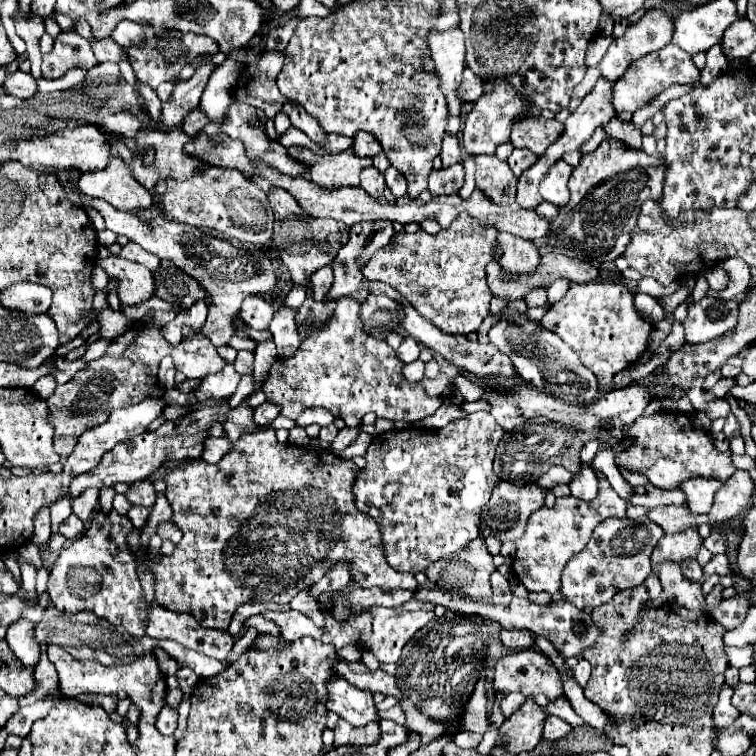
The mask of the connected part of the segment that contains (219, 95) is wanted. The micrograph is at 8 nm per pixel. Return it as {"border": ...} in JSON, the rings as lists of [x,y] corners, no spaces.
{"border":[[[226,59],[212,73],[212,77],[202,93],[202,101],[200,101],[200,111],[204,111],[210,121],[224,117],[226,107],[232,103],[232,99],[230,99],[232,83],[238,81],[240,73],[242,73],[242,63],[238,59]]]}

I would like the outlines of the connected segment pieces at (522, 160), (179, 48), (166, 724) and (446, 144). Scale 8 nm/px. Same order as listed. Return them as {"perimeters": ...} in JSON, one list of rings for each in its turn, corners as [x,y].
{"perimeters":[[[[514,149],[512,155],[508,157],[508,165],[514,171],[514,175],[520,177],[530,165],[534,165],[536,159],[538,159],[538,155],[530,153],[530,149]]],[[[144,25],[144,41],[140,45],[128,47],[128,61],[136,73],[136,79],[156,89],[162,81],[176,79],[186,63],[192,63],[202,55],[214,55],[218,51],[218,43],[206,35],[182,33],[178,29],[156,29],[152,25]]],[[[164,705],[160,715],[158,715],[158,721],[156,721],[156,727],[162,735],[172,735],[176,731],[176,725],[178,725],[178,713],[174,707],[170,705]]],[[[444,131],[444,135],[442,135],[442,153],[440,153],[440,157],[442,157],[442,163],[444,163],[446,167],[450,167],[450,165],[454,165],[454,163],[462,163],[460,145],[458,145],[458,137],[456,137],[456,135]]]]}

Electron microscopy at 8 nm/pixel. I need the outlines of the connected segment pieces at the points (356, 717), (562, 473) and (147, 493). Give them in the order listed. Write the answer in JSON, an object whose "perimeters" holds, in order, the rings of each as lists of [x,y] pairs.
{"perimeters":[[[[330,677],[326,689],[328,689],[326,709],[338,713],[354,727],[362,727],[368,721],[378,719],[370,691],[358,689],[348,681],[342,681],[342,677]]],[[[552,465],[552,467],[538,479],[538,485],[546,487],[546,489],[552,489],[552,487],[558,485],[558,483],[570,483],[570,477],[572,477],[572,473],[570,473],[566,467],[562,467],[562,465]]],[[[136,481],[132,489],[126,493],[126,497],[132,501],[132,505],[142,505],[142,507],[152,507],[156,501],[156,491],[150,481]]]]}

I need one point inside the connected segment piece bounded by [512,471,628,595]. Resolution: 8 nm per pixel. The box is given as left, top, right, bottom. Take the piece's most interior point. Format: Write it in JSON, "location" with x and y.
{"location":[552,536]}

